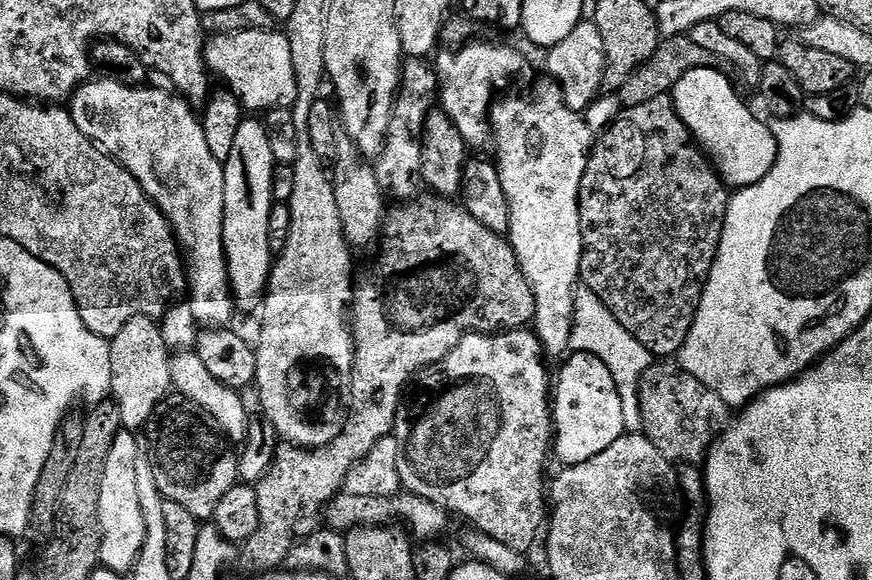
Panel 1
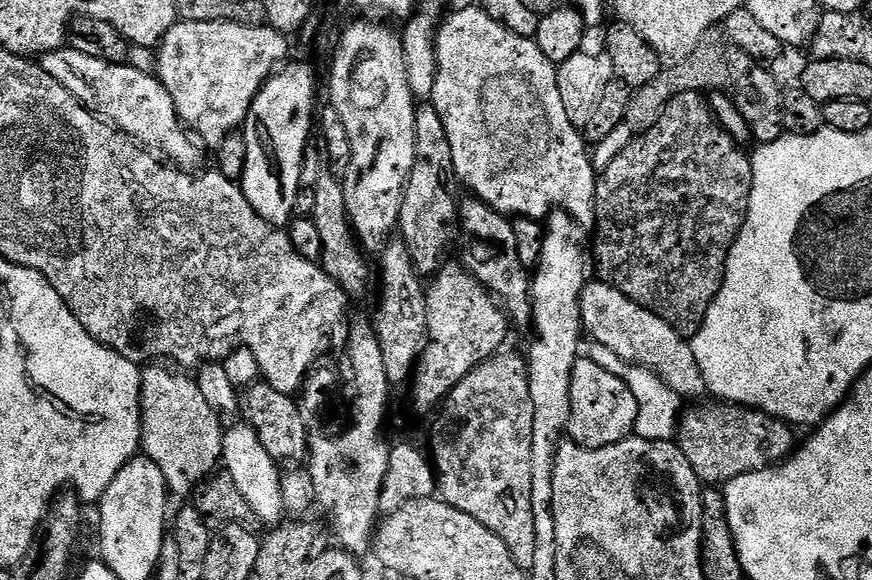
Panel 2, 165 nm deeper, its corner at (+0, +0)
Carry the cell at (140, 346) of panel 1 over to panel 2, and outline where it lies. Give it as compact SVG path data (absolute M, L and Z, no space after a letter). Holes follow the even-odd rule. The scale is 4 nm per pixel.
M148 366L142 372L142 379L139 381L140 386L140 442L139 447L141 453L145 456L145 459L150 460L154 463L154 465L158 466L159 472L163 474L165 485L167 489L172 493L172 491L176 494L186 494L188 493L194 486L194 484L198 483L202 478L207 479L216 469L215 466L218 466L223 459L223 453L225 451L225 445L222 442L219 442L217 438L218 432L216 430L216 426L214 424L214 420L212 418L212 410L208 406L210 402L209 397L205 396L196 396L196 389L199 388L200 384L196 385L194 388L184 388L184 379L183 375L178 374L175 376L172 372L167 372L164 368L156 368L160 366Z

